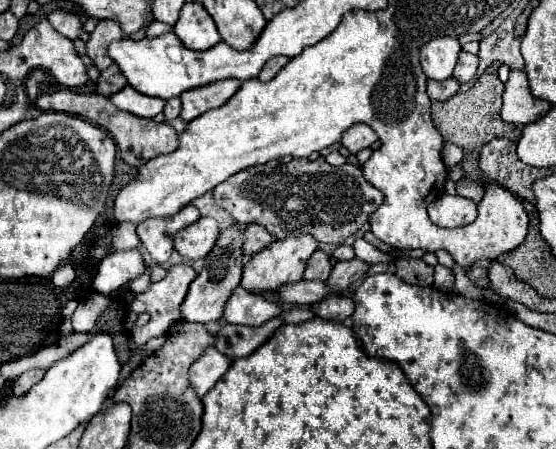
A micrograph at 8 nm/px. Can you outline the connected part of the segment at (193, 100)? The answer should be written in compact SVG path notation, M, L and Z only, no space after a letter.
M223 80L223 82L211 82L207 86L195 88L195 90L187 90L181 94L181 102L183 102L183 110L181 110L181 118L185 122L191 122L193 118L201 116L207 110L219 108L223 106L241 86L239 80Z

